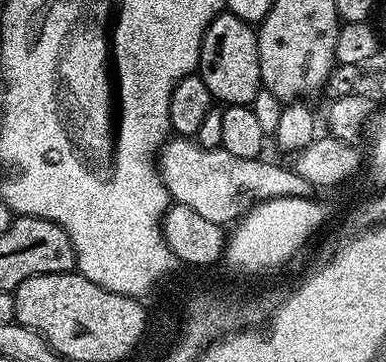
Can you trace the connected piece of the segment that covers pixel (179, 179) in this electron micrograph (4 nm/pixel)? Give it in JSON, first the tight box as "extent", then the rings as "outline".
{"extent":[156,137,314,227],"outline":[[[170,137],[159,151],[156,162],[158,173],[173,202],[187,205],[190,209],[195,209],[200,217],[226,227],[237,222],[258,203],[273,198],[310,197],[313,194],[314,188],[311,183],[296,174],[293,168],[282,167],[265,159],[264,157],[254,159],[233,156],[222,148],[204,149],[194,137]]]}

